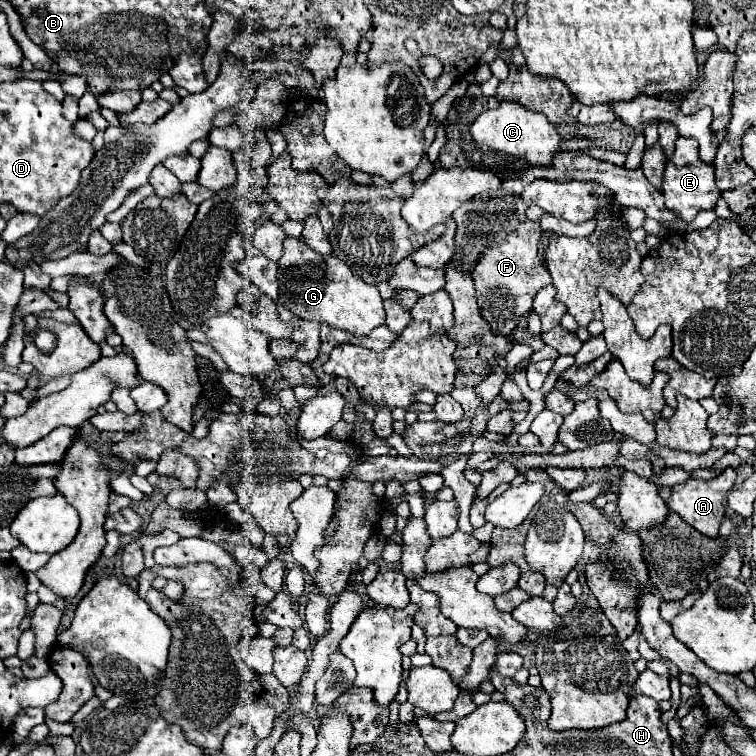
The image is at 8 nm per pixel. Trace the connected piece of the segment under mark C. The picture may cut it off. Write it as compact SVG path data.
M504 101L500 103L498 109L484 111L476 117L472 125L472 137L474 141L500 151L504 155L524 159L532 167L548 167L554 161L554 155L558 155L560 149L560 135L556 133L556 127L546 121L544 115L534 113L522 105L516 105L514 101Z

